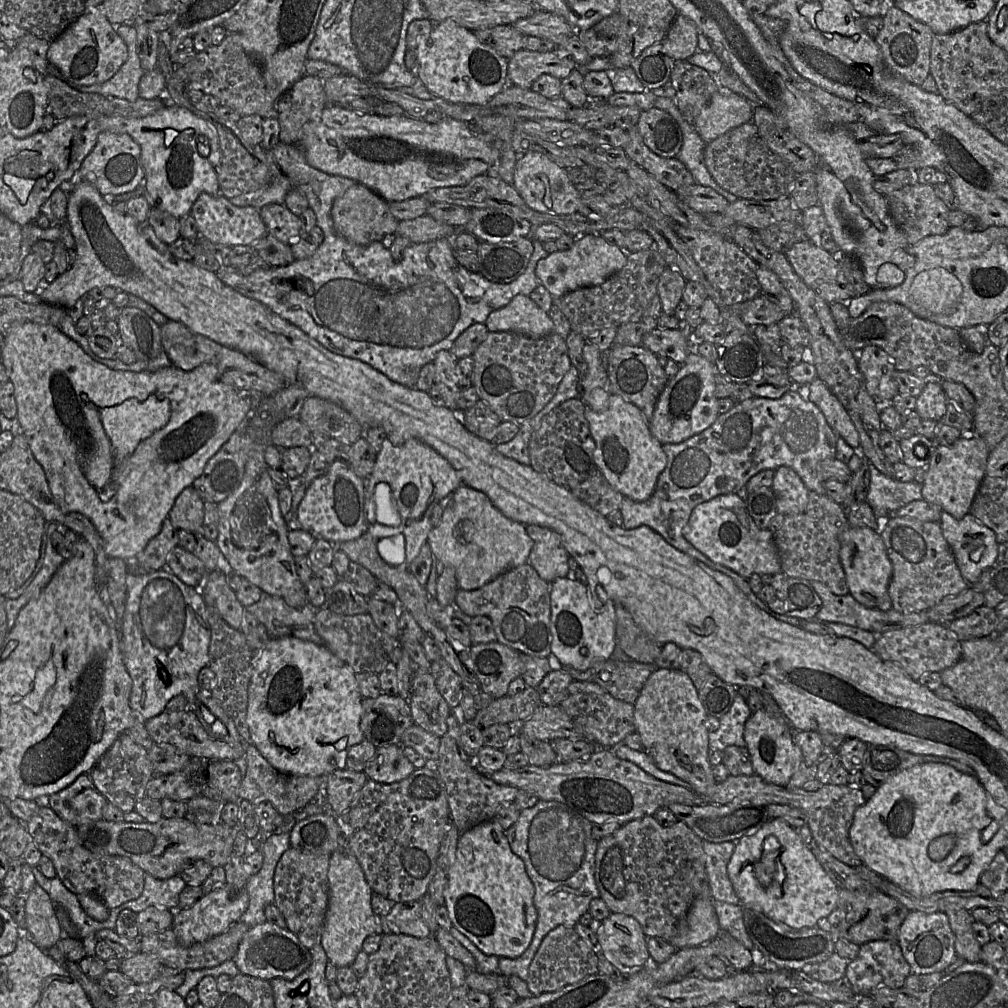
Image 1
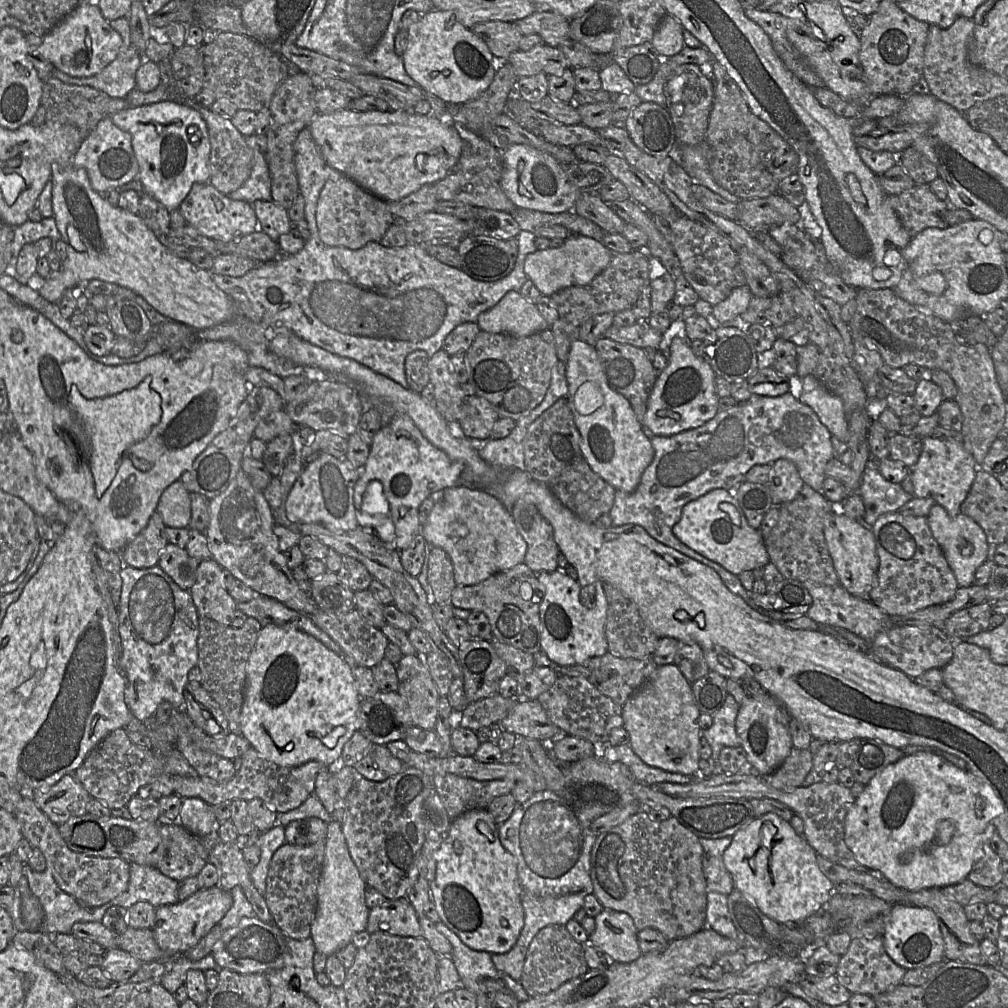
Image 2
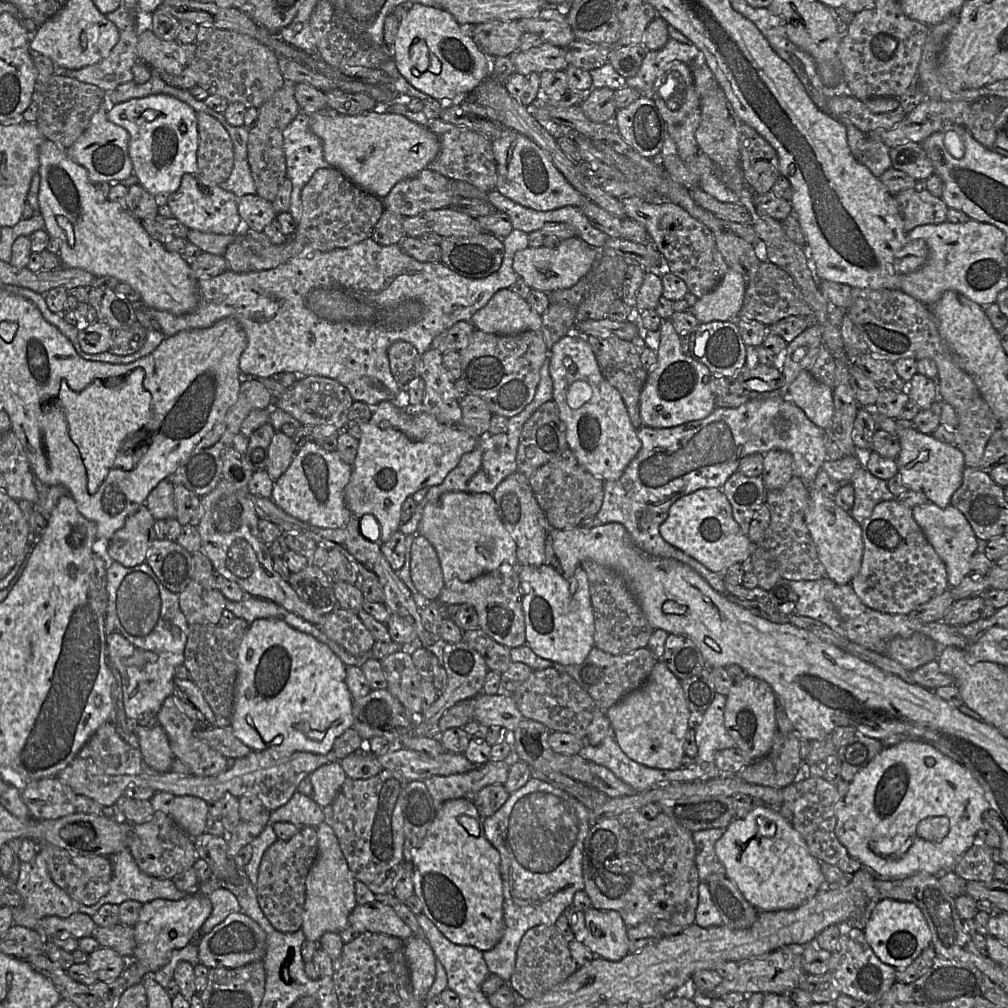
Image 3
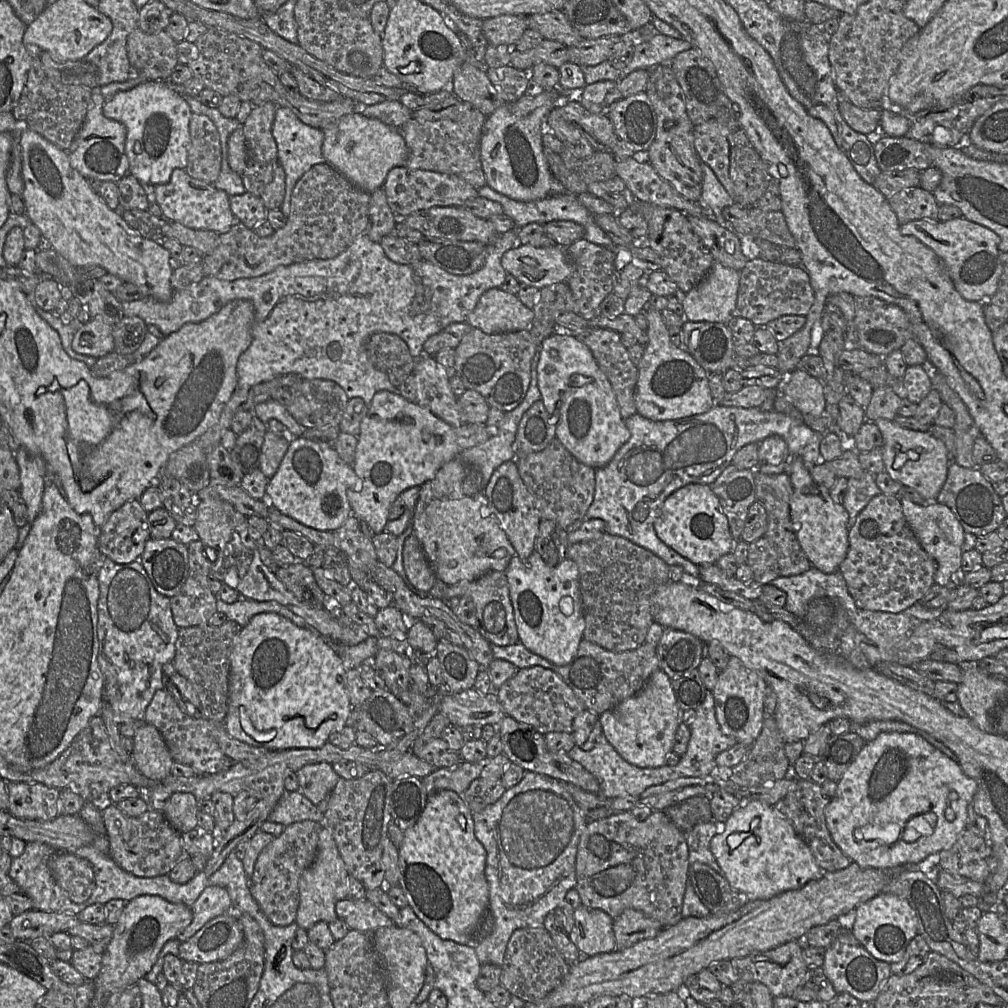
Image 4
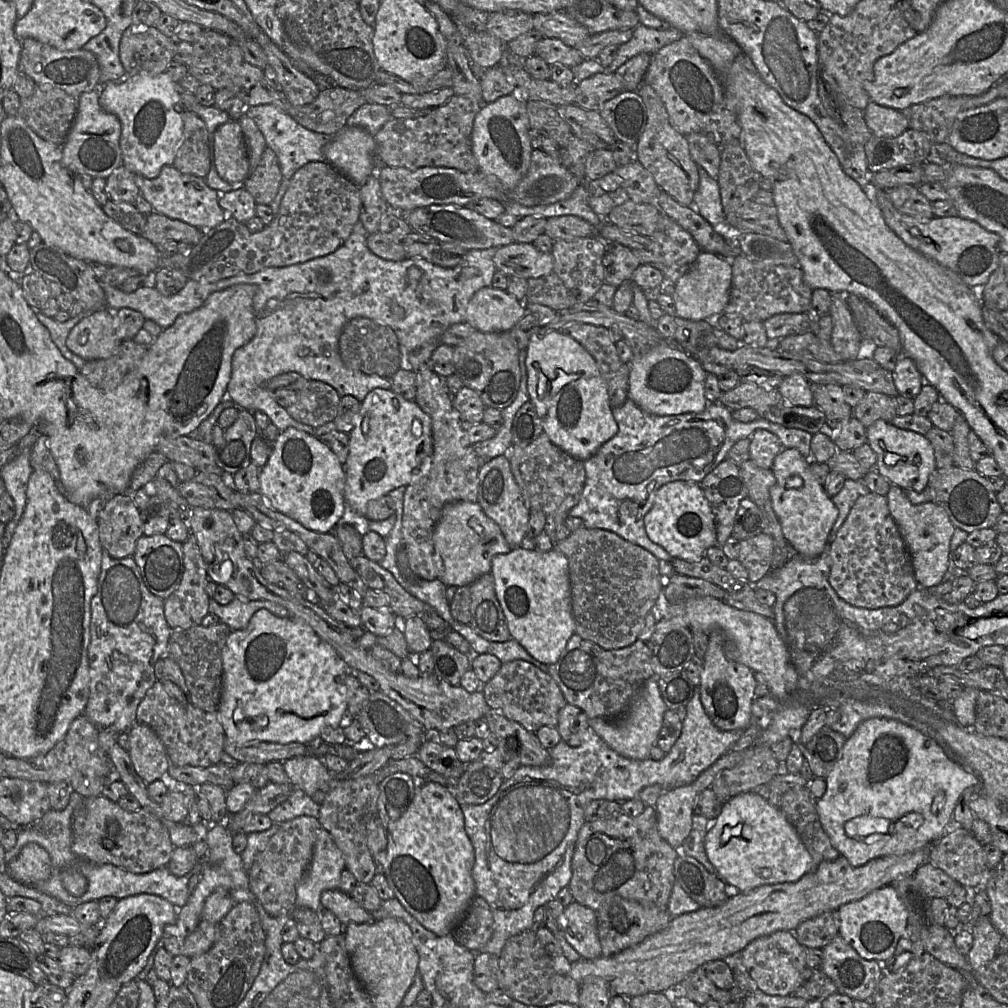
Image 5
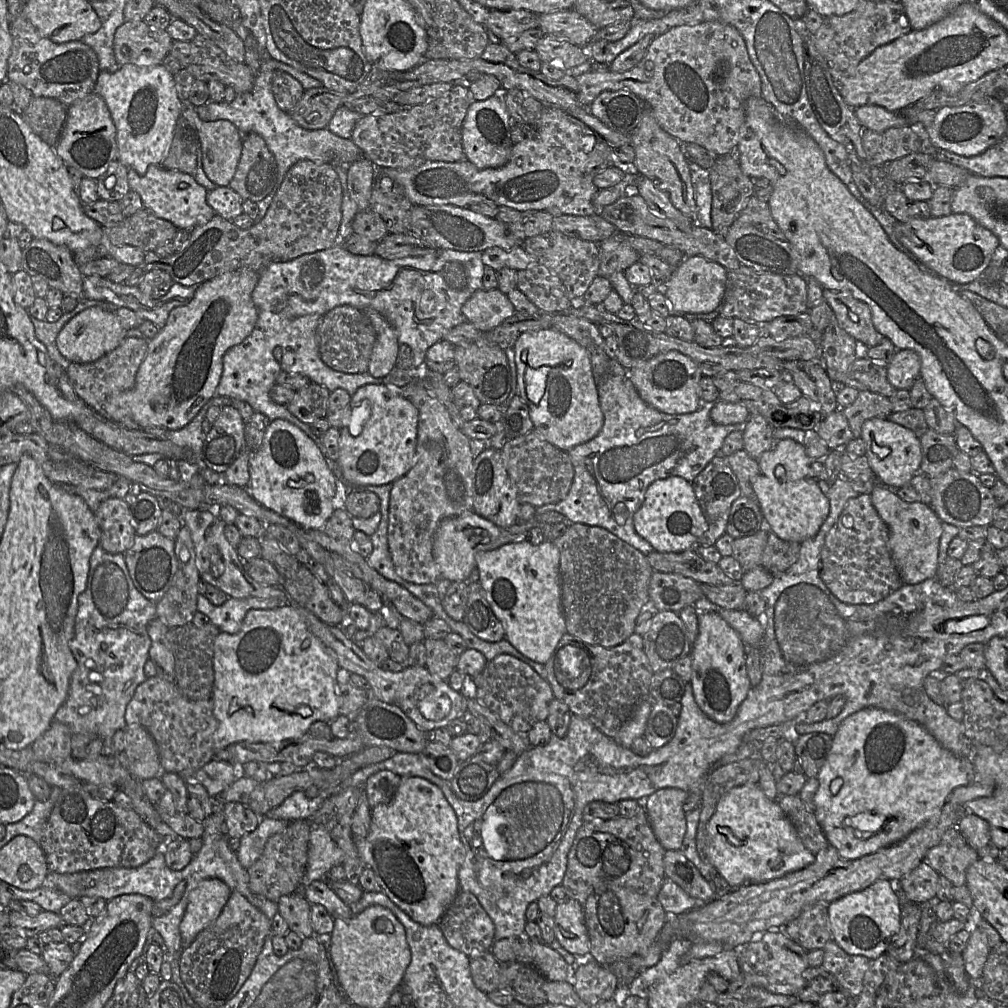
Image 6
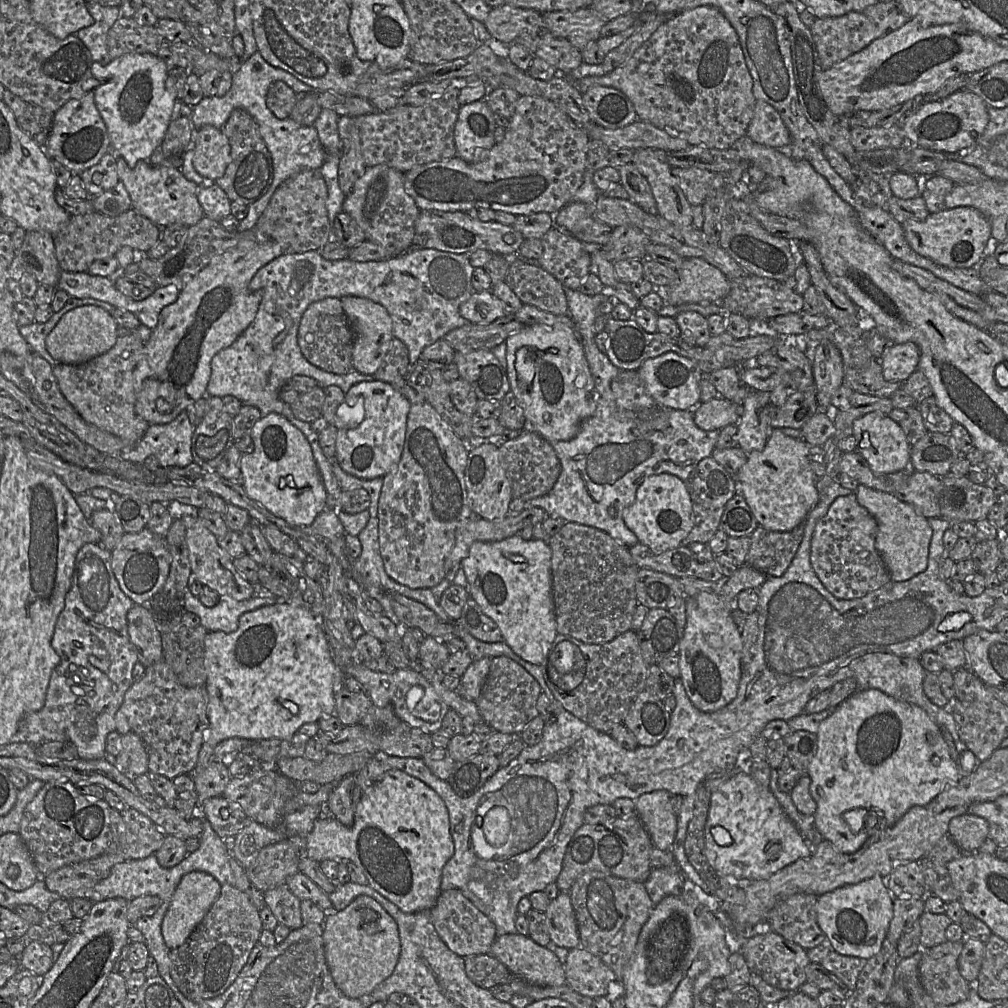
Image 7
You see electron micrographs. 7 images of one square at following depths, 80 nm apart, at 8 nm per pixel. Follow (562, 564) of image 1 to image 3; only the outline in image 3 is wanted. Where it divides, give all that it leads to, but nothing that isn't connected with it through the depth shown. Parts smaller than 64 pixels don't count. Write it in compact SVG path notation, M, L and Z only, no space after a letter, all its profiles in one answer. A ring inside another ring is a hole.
M517 471L502 480L492 493L498 515L517 545L517 565L540 566L546 563L545 547L550 531L545 513L541 508L528 478Z

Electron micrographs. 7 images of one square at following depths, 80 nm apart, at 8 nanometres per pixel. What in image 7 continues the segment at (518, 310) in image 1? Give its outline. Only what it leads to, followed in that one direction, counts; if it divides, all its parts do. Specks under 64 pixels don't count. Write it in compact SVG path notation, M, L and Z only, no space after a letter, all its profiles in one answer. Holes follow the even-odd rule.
M490 290L474 292L459 307L460 315L475 325L488 325L507 315L507 305Z

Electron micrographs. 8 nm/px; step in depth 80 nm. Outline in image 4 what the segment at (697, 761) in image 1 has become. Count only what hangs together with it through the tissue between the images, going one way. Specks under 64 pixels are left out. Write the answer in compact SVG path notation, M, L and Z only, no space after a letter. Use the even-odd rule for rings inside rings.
M659 668L638 693L599 715L603 734L627 762L641 768L667 764L666 756L672 752L677 728L683 723L683 710L677 704L671 682Z

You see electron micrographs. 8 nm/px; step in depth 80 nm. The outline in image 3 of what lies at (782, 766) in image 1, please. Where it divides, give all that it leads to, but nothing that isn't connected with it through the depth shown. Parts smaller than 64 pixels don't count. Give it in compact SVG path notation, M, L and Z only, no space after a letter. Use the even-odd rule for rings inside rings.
M749 675L736 682L726 695L725 728L748 761L758 760L770 751L777 729L776 708L777 696L772 688L766 682Z

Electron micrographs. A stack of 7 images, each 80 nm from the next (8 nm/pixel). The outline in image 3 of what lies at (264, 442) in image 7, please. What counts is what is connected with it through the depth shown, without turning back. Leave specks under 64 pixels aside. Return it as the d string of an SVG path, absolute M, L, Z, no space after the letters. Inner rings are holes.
M305 442L298 447L288 469L274 481L270 499L287 514L313 526L327 529L343 528L352 516L346 505L346 487L351 475L352 466L343 462L337 451L325 451L314 442Z

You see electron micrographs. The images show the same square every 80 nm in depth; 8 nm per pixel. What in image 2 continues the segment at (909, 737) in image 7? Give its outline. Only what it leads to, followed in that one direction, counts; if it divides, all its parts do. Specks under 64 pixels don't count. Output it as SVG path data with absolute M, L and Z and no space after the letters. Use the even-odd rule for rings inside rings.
M917 751L913 754L906 754L897 762L887 766L880 773L876 774L864 787L852 807L849 809L845 819L844 840L856 860L867 870L881 872L890 883L905 890L917 891L925 888L940 888L953 885L967 879L973 865L983 857L984 845L996 832L993 819L1000 813L1000 803L991 796L990 791L983 786L974 775L963 770L946 760L940 754L929 751ZM935 838L939 847L931 847L930 841Z

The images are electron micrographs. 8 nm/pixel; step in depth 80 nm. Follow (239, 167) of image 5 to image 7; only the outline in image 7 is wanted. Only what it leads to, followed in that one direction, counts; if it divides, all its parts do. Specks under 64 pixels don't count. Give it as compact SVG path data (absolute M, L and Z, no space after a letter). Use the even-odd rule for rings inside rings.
M211 125L194 129L193 164L197 172L210 181L221 178L231 160L227 136Z

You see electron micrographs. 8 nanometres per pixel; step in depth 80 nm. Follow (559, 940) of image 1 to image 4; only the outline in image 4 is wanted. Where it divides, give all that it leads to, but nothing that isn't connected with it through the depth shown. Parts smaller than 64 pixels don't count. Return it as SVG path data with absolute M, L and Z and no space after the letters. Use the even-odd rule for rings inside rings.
M544 927L520 928L511 935L503 964L500 985L525 1002L535 1002L554 990L567 976L570 965L557 949L550 932Z

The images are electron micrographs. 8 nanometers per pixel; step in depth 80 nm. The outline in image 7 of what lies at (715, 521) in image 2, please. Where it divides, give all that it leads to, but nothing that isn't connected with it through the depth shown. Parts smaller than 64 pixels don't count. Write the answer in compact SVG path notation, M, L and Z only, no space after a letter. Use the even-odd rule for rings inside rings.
M669 473L649 476L638 487L633 504L624 510L623 519L639 543L656 553L680 547L695 521L692 500L685 482Z

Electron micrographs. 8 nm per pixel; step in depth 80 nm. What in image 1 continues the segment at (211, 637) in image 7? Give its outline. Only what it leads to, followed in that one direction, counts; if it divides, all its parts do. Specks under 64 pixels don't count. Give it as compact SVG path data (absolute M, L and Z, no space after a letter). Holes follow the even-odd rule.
M292 636L271 637L255 657L248 686L250 743L274 768L285 773L323 777L345 769L348 750L364 740L360 729L362 699L355 671L326 646Z

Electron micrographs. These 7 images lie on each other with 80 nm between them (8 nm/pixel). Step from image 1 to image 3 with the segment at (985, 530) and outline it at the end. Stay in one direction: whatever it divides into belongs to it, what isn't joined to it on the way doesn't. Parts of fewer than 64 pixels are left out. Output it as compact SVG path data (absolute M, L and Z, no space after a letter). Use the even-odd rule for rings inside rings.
M926 503L911 510L914 520L946 566L949 588L958 586L970 575L969 562L979 547L978 538L967 518L951 505L941 508L934 503Z

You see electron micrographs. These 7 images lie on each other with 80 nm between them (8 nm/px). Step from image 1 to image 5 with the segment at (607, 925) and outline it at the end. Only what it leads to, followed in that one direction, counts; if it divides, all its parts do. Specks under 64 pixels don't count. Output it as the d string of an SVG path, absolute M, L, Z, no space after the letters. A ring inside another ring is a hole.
M574 901L565 907L560 927L566 941L585 959L601 956L596 911Z

